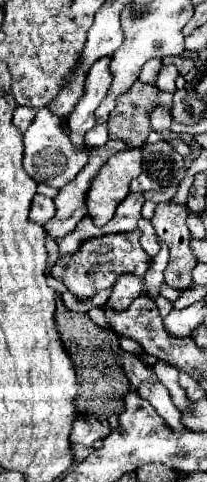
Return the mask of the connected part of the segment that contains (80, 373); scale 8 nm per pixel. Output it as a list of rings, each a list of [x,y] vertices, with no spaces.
[[[57,294],[57,310],[55,310],[55,324],[61,334],[61,342],[65,352],[73,358],[75,374],[79,382],[79,394],[75,398],[75,408],[81,416],[95,416],[105,420],[111,414],[121,414],[125,410],[123,394],[129,392],[127,376],[123,374],[121,366],[115,362],[115,354],[119,348],[119,336],[113,330],[105,330],[97,326],[89,314],[85,312],[69,312]]]

